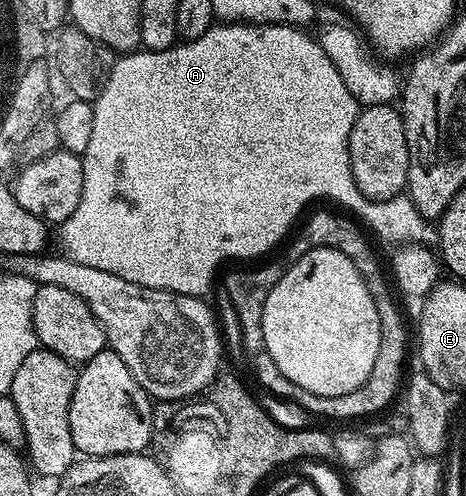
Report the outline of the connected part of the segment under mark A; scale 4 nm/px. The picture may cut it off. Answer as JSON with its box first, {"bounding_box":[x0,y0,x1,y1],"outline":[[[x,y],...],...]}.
{"bounding_box":[58,22,438,298],"outline":[[[216,22],[210,30],[206,30],[206,34],[193,40],[177,42],[166,50],[123,53],[113,63],[110,78],[102,94],[92,104],[94,131],[82,153],[82,198],[78,198],[74,214],[70,214],[70,218],[58,225],[59,251],[74,262],[82,262],[82,266],[98,266],[98,270],[118,274],[118,278],[126,278],[126,282],[134,282],[138,286],[204,298],[212,288],[216,271],[217,276],[221,271],[220,263],[223,260],[248,262],[251,261],[248,260],[251,256],[260,256],[263,252],[270,251],[291,230],[292,223],[299,218],[300,211],[311,200],[333,200],[334,203],[341,204],[336,205],[341,209],[349,208],[344,210],[351,213],[373,237],[381,236],[386,243],[392,244],[391,246],[400,246],[405,242],[435,241],[438,236],[437,229],[428,225],[431,224],[429,217],[421,216],[412,199],[406,194],[389,200],[371,200],[362,194],[362,190],[358,190],[350,166],[350,130],[354,130],[354,122],[361,107],[354,94],[346,90],[342,74],[338,74],[334,62],[330,62],[330,58],[326,56],[326,50],[322,50],[319,39],[294,24]]]}

